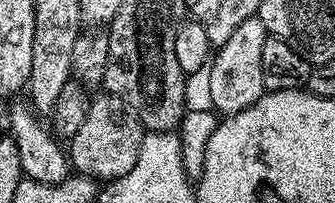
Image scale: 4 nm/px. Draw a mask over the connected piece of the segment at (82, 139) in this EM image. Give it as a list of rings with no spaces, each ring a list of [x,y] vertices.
[[[94,98],[90,102],[83,125],[79,125],[73,138],[68,140],[67,154],[76,174],[94,181],[121,181],[124,180],[124,175],[129,177],[134,174],[135,160],[139,157],[141,142],[144,141],[147,132],[136,115],[120,99],[104,98]]]

